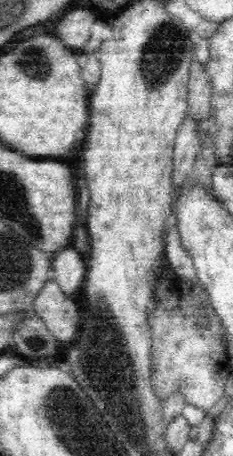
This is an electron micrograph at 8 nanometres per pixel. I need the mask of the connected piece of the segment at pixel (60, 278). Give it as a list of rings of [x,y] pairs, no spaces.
[[[67,247],[55,254],[51,264],[54,270],[54,280],[65,296],[76,297],[80,283],[85,276],[83,256],[73,247]]]

